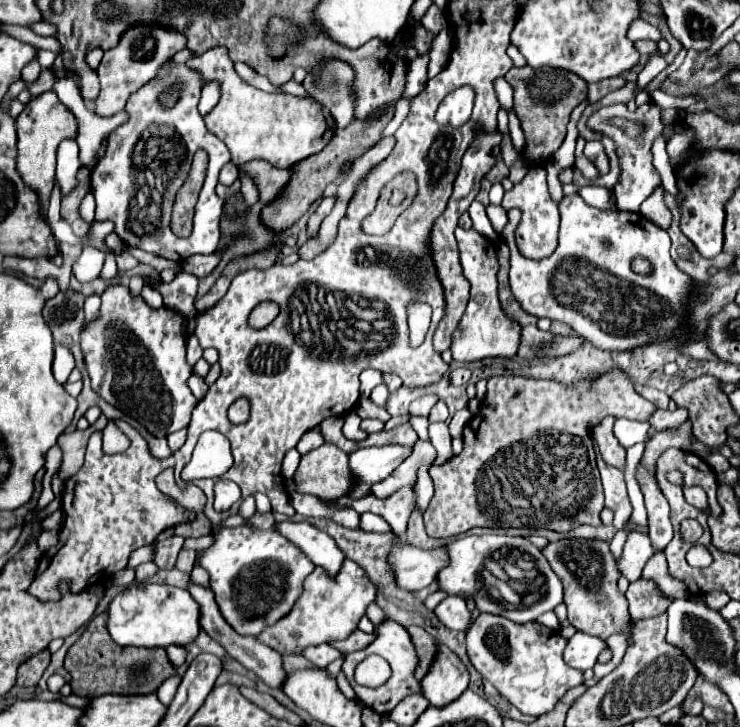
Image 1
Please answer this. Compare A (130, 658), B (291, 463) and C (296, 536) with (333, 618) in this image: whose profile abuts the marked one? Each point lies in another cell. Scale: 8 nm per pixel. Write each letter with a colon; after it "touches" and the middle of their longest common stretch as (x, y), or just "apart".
A: apart
B: apart
C: touches (337, 572)

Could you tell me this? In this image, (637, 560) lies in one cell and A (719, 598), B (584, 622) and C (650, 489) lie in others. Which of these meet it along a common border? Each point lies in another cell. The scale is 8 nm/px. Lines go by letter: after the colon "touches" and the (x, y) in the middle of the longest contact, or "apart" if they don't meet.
A: apart
B: touches (617, 568)
C: touches (650, 543)

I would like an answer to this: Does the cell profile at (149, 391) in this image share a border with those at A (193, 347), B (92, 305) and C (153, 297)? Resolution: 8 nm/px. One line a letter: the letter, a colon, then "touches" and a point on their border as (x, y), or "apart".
A: touches (186, 353)
B: touches (99, 312)
C: touches (149, 305)

